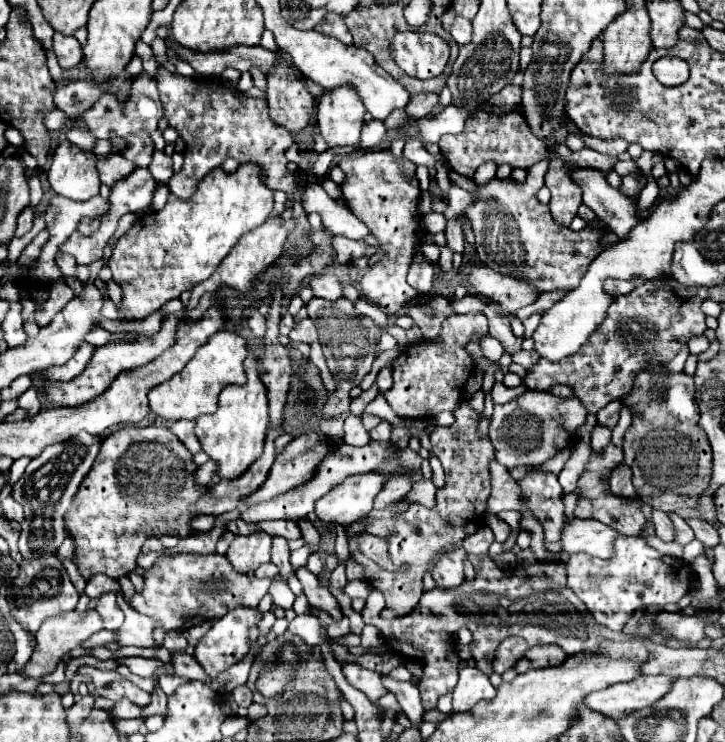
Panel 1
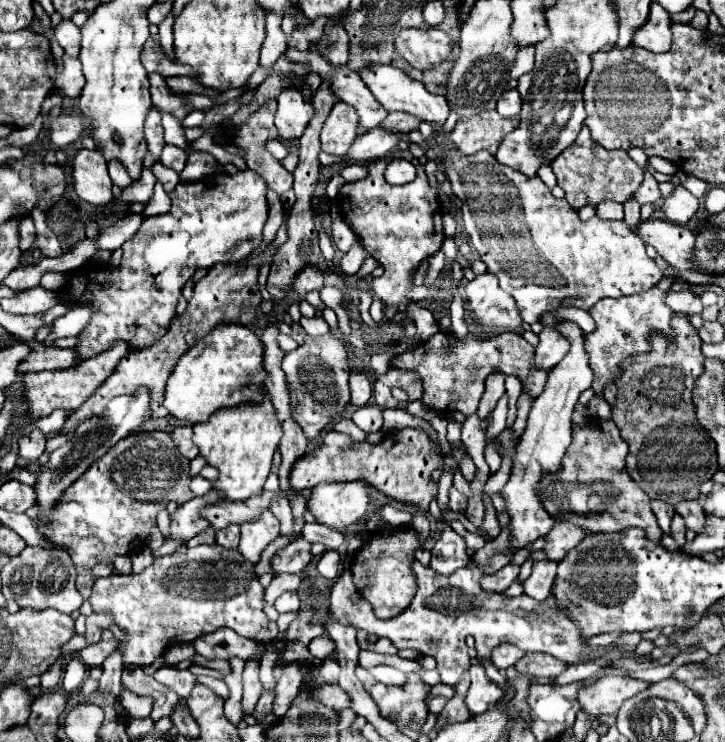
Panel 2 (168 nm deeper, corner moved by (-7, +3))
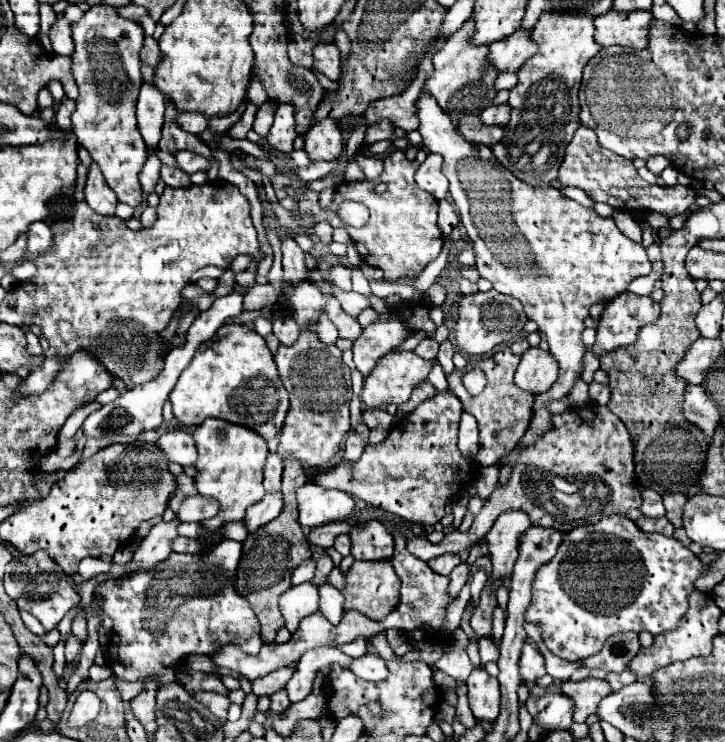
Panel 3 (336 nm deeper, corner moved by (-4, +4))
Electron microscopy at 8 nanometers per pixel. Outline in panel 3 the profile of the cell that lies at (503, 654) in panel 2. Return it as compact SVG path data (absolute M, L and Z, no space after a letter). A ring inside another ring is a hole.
M480 638L478 646L480 646L482 666L484 662L498 662L498 644L492 638Z

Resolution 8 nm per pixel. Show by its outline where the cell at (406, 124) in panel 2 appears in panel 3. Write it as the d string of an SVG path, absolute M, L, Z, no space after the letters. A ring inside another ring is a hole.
M378 120L374 126L368 126L364 142L374 144L378 140L390 140L392 136L394 136L394 124L386 122L386 120Z

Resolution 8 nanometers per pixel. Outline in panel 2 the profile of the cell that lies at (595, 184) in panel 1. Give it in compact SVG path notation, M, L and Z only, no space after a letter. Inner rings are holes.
M651 217L649 221L641 221L635 233L645 241L645 245L651 245L675 269L697 271L697 267L691 263L695 233L687 227Z

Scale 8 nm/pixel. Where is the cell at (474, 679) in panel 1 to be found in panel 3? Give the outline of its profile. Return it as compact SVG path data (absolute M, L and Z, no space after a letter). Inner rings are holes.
M474 668L466 680L470 710L478 720L494 722L500 706L498 678L490 676L484 668Z

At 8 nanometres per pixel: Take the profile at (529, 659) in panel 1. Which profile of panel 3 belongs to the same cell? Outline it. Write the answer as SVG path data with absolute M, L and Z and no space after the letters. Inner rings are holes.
M526 644L524 648L522 648L522 656L520 656L520 662L518 662L520 666L520 676L524 678L524 680L530 680L530 682L534 682L536 678L540 678L540 676L544 676L546 674L546 668L544 668L544 656L534 648L534 646L530 646L530 644Z

